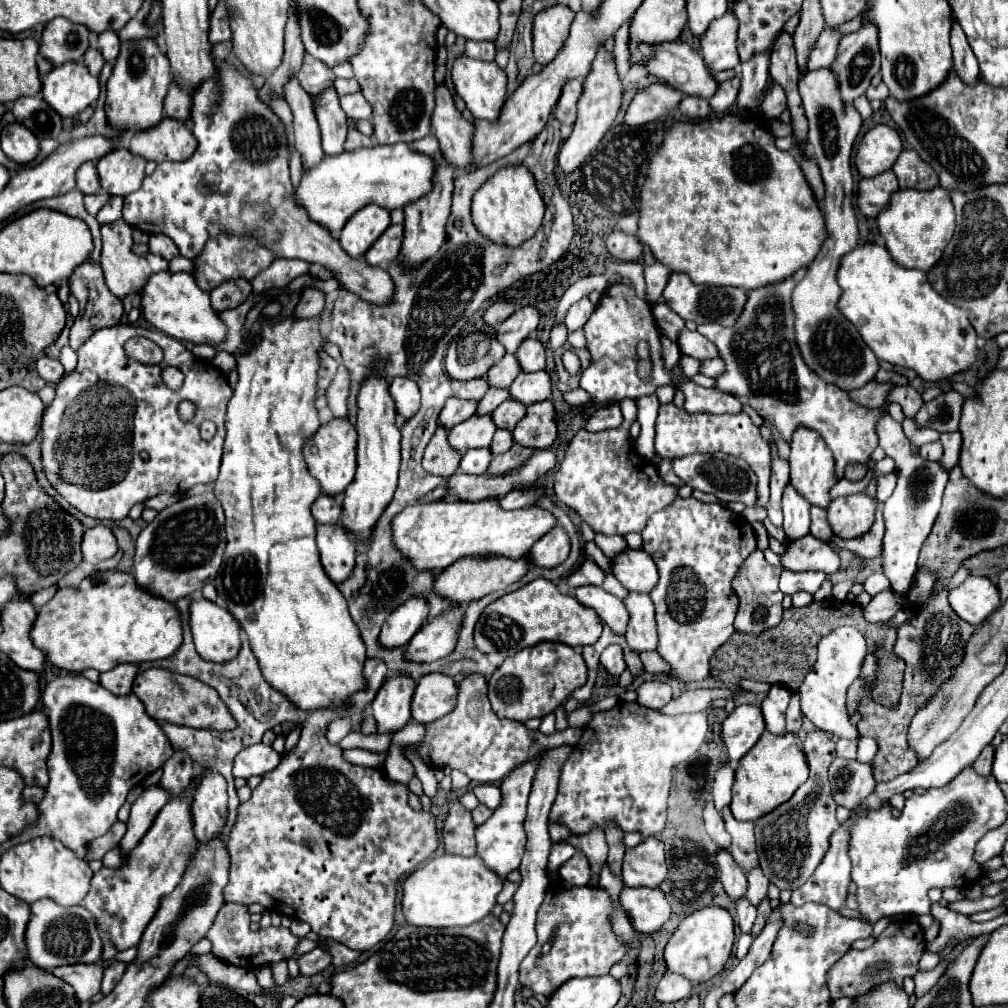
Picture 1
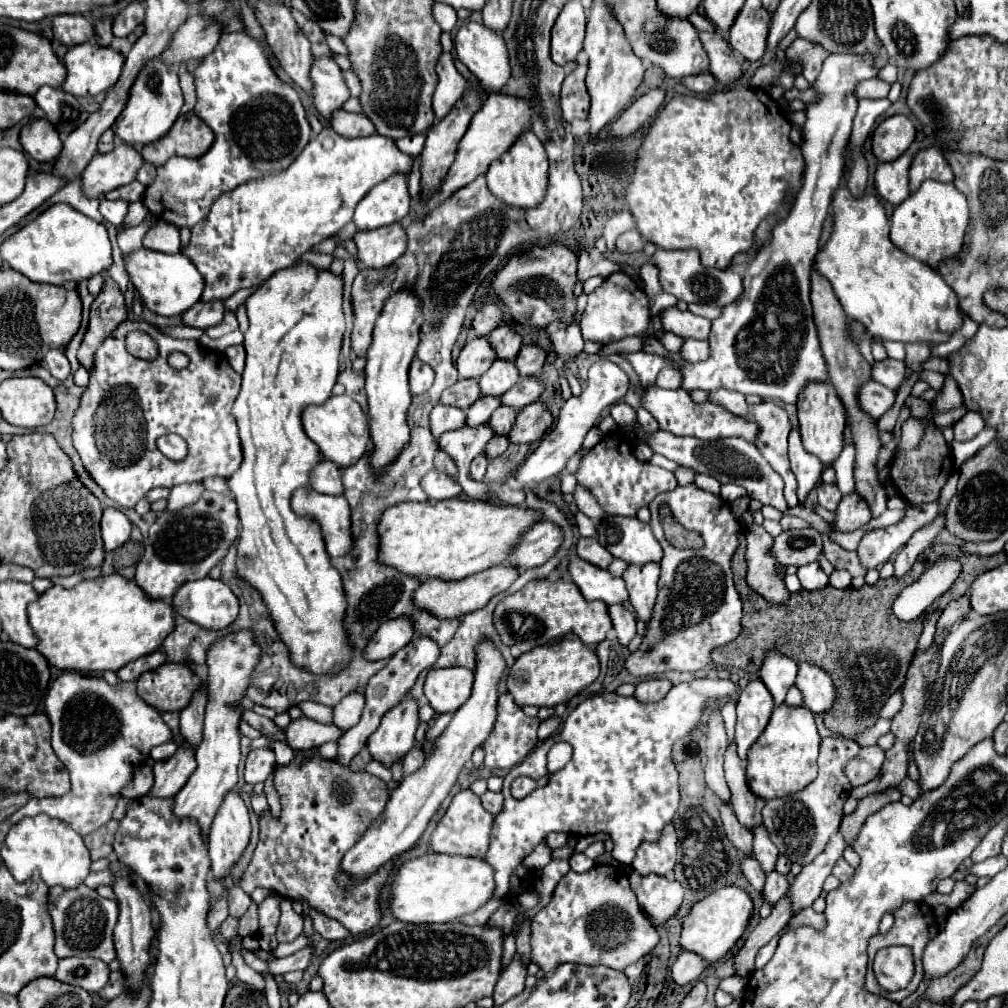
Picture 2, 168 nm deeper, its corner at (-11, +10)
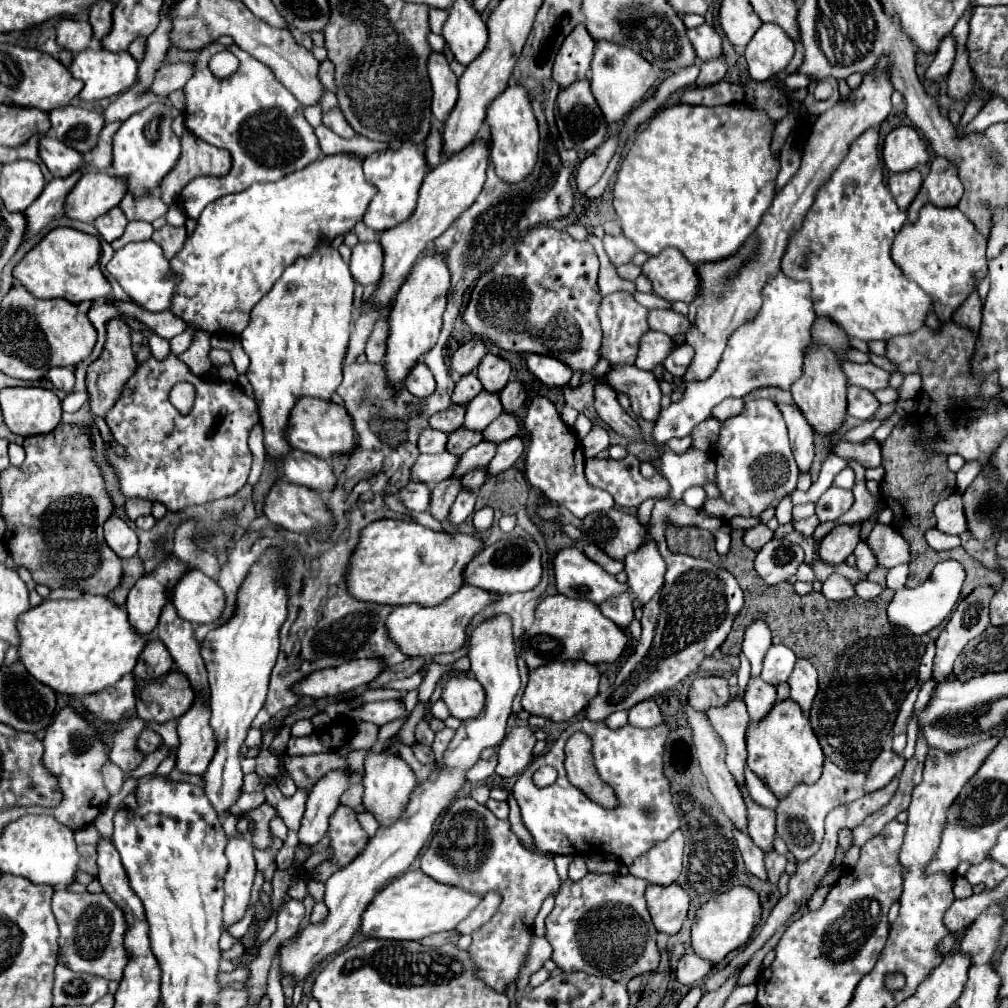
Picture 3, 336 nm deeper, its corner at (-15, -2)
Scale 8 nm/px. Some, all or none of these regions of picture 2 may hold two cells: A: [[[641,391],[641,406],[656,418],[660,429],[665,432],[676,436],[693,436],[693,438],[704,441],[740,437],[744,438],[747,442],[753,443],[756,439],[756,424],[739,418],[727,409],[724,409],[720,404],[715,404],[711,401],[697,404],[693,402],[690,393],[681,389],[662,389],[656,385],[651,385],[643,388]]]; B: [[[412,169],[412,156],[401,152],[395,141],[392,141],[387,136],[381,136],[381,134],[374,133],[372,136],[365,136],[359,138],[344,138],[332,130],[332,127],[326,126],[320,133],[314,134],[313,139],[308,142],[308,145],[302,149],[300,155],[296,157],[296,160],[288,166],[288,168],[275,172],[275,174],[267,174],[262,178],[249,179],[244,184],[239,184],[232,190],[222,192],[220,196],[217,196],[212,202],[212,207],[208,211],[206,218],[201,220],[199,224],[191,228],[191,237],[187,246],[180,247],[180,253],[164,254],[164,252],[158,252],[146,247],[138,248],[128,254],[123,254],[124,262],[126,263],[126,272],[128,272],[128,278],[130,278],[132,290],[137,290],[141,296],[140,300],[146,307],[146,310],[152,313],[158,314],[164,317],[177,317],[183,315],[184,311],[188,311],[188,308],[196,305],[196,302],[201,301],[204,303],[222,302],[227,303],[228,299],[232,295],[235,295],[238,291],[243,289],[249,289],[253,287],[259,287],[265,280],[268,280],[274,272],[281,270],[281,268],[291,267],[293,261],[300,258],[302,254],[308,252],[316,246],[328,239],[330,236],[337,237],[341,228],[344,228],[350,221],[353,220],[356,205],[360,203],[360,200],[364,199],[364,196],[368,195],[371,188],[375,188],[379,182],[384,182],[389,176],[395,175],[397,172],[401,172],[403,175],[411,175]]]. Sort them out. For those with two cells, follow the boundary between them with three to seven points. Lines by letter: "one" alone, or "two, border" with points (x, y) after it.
A: one
B: two, border (180, 253), (183, 253), (191, 261), (203, 277), (204, 284), (199, 296), (200, 300)

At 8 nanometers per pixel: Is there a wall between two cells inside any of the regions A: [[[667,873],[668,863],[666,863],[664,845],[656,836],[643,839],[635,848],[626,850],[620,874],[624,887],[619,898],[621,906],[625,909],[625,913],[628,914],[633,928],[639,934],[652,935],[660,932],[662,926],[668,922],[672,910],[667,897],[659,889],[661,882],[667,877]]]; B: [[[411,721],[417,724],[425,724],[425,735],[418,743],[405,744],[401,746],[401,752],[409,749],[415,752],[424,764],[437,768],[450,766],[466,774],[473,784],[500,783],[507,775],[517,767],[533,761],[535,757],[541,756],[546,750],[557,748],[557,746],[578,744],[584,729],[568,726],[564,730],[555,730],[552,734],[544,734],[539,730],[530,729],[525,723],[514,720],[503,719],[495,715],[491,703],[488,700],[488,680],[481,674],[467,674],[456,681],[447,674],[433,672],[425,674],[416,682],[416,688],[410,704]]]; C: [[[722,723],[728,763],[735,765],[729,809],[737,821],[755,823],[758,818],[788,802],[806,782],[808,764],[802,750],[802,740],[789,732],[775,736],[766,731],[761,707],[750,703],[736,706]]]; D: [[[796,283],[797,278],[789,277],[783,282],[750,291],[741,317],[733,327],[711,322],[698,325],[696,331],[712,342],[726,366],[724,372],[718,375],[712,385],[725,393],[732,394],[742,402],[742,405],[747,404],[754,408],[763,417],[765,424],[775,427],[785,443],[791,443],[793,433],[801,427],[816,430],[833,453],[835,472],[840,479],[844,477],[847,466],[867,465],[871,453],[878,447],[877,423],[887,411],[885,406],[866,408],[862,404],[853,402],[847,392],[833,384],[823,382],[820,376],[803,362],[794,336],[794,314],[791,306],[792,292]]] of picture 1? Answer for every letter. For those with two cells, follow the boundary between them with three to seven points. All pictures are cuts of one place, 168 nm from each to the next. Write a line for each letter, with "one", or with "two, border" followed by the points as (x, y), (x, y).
A: two, border (624, 887), (641, 886), (658, 887)
B: two, border (456, 681), (454, 707), (440, 718), (426, 725)
C: two, border (765, 730), (756, 743), (734, 764)
D: one

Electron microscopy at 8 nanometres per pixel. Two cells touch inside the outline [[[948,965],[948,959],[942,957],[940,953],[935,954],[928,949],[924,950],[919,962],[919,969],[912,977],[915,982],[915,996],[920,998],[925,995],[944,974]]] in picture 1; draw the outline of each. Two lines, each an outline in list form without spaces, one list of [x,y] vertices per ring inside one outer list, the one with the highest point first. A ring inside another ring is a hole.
[[[926,949],[924,950],[922,958],[920,959],[919,969],[920,970],[933,969],[935,966],[937,966],[941,958],[942,956],[940,955],[940,953],[935,954]]]
[[[942,957],[937,966],[935,966],[933,969],[918,969],[917,973],[915,973],[915,975],[912,977],[915,982],[915,996],[920,998],[921,996],[925,995],[931,989],[931,987],[937,983],[940,976],[944,974],[945,970],[948,968],[948,965],[948,959],[946,959],[946,957]]]

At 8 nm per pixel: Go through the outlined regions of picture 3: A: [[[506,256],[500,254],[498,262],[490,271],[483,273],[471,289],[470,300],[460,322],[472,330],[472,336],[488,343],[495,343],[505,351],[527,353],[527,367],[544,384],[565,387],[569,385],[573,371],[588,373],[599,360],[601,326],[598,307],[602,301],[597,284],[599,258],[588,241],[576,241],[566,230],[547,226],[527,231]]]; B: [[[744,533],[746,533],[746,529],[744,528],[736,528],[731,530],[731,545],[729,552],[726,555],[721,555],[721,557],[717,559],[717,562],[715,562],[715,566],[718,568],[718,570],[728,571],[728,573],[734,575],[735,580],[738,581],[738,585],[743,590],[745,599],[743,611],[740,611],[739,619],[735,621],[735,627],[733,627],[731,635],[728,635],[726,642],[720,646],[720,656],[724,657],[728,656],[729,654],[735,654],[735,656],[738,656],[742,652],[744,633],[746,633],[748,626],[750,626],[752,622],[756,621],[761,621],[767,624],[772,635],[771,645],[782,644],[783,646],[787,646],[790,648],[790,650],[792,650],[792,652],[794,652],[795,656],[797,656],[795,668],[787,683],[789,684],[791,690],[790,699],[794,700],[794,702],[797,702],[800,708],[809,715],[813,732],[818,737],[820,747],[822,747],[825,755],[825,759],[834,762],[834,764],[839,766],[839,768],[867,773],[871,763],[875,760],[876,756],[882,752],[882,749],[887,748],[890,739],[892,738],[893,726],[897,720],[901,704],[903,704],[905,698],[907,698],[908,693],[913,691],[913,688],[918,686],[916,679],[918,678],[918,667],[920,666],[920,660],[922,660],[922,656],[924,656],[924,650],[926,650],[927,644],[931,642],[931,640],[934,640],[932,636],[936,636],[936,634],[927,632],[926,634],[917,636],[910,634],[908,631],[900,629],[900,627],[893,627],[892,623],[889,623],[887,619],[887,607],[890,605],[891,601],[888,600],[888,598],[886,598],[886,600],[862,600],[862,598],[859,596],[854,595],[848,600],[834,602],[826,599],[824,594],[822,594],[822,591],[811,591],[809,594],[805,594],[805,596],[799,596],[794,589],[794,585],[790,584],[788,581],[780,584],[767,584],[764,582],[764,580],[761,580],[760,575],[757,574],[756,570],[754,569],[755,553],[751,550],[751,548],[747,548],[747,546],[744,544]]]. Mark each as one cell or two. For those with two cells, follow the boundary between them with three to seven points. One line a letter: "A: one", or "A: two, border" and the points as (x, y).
A: two, border (527, 353), (534, 352), (551, 355), (564, 362), (572, 371)
B: two, border (797, 659), (804, 657), (816, 671), (818, 690), (808, 714)

